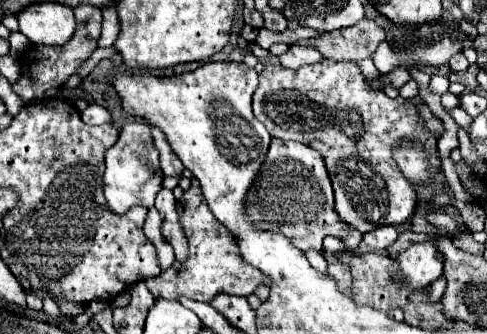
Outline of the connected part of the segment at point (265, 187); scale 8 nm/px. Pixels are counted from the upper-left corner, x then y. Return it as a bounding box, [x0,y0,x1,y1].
[248,139,346,249]

